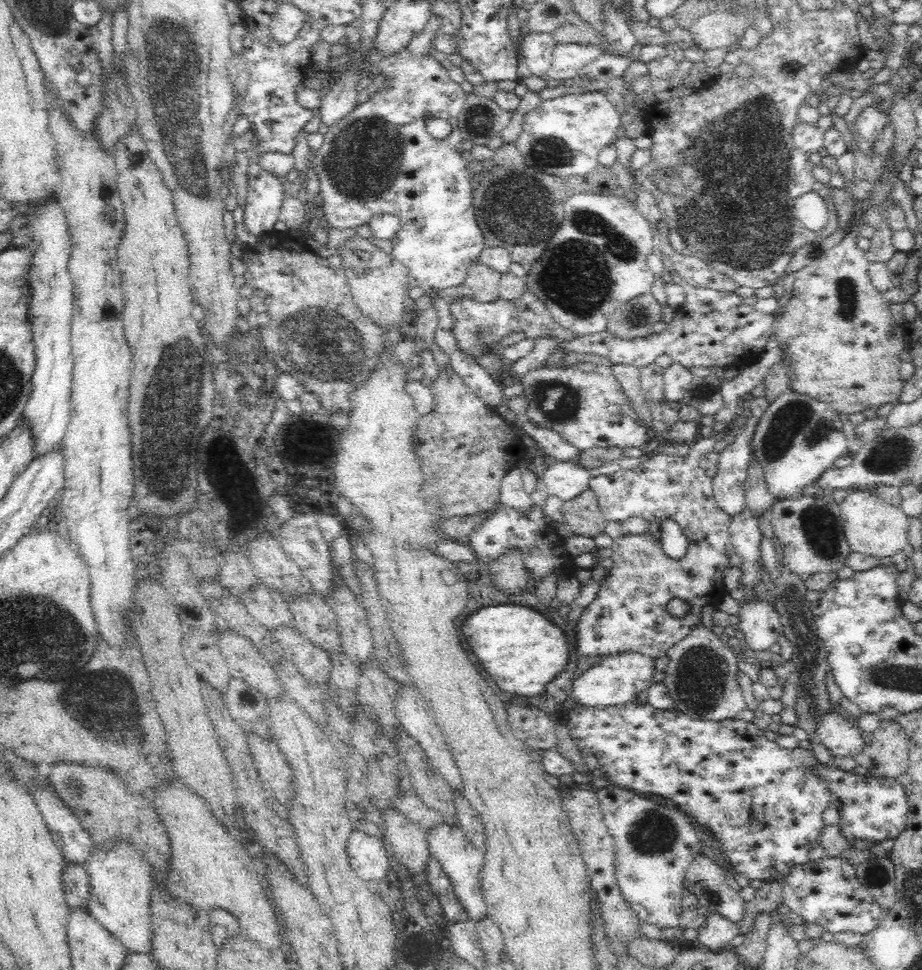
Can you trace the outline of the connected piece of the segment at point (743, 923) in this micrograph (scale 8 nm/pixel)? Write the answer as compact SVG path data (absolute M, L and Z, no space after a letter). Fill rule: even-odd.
M768 880L762 888L756 890L754 897L745 904L745 916L738 921L739 934L746 938L752 932L752 926L765 913L775 910L783 902L782 884Z

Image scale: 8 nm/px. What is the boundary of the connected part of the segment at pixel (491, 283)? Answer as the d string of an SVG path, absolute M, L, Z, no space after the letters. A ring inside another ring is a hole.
M479 262L473 264L460 284L461 296L476 300L476 302L494 302L500 298L501 276L501 272L489 266Z

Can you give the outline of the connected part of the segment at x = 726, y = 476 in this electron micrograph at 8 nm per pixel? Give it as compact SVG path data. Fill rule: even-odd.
M754 397L747 405L751 408L752 416L747 418L745 427L736 436L736 440L724 448L720 453L719 461L716 463L715 476L713 476L713 497L716 504L724 509L728 515L734 516L745 508L745 480L747 477L747 466L751 456L751 445L754 430L769 407L766 397Z

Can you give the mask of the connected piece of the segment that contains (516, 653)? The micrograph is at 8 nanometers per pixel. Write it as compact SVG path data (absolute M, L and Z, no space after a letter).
M521 604L484 606L471 614L462 626L471 652L480 666L494 677L504 693L520 696L543 694L570 660L569 641L564 632L536 609Z

